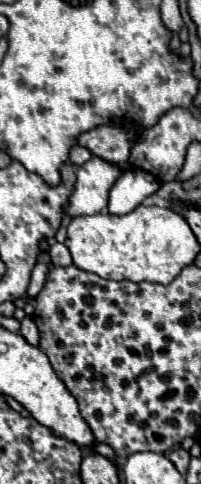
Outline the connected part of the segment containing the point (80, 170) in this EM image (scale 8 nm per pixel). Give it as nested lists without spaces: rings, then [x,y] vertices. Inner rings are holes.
[[[80,145],[70,149],[70,161],[80,167],[76,167],[76,189],[70,195],[66,213],[70,217],[80,213],[102,213],[108,203],[110,187],[122,175],[122,169],[102,157],[92,155]]]

